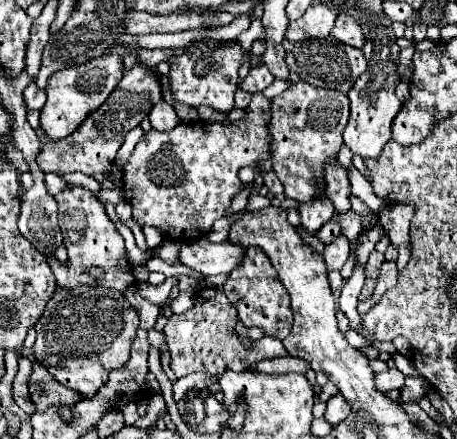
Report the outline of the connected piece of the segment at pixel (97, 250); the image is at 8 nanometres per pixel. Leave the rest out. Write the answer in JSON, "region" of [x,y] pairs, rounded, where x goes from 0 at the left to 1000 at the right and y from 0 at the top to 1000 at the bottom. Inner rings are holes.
{"region":[[[155,421],[155,431],[147,431],[138,440],[125,440],[120,453],[129,467],[129,517],[138,531],[142,563],[151,572],[147,599],[133,599],[116,581],[103,585],[103,599],[112,604],[112,617],[125,636],[125,654],[160,658],[168,649],[199,649],[199,654],[208,649],[208,654],[230,654],[230,658],[252,658],[260,667],[274,667],[278,654],[287,654],[295,645],[291,608],[278,590],[269,540],[256,531],[252,513],[239,503],[225,467],[212,458],[212,449],[199,435],[190,435],[182,426],[164,426],[164,421]],[[204,604],[230,613],[225,636],[195,636],[186,626],[186,613],[195,613]]]}

